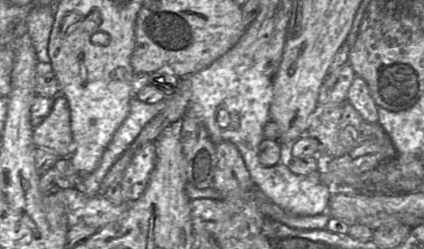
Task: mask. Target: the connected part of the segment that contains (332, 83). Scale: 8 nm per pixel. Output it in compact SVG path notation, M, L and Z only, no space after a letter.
M350 63L329 73L320 88L318 104L344 104L348 101L348 91L355 77L356 73Z

